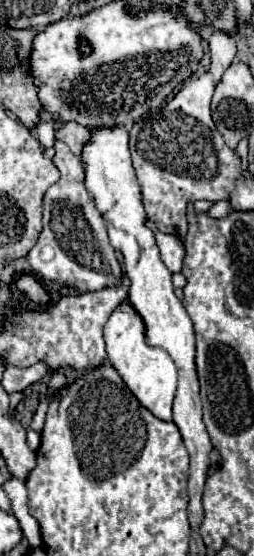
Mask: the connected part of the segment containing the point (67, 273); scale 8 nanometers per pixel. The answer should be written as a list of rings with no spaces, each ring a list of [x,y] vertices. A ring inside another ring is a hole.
[[[61,140],[55,142],[55,150],[57,154],[53,162],[59,168],[61,178],[43,198],[43,232],[39,242],[27,254],[27,260],[39,278],[55,280],[83,292],[117,286],[123,272],[115,258],[115,250],[109,244],[105,222],[95,208],[93,196],[85,190],[85,170],[79,158]]]

